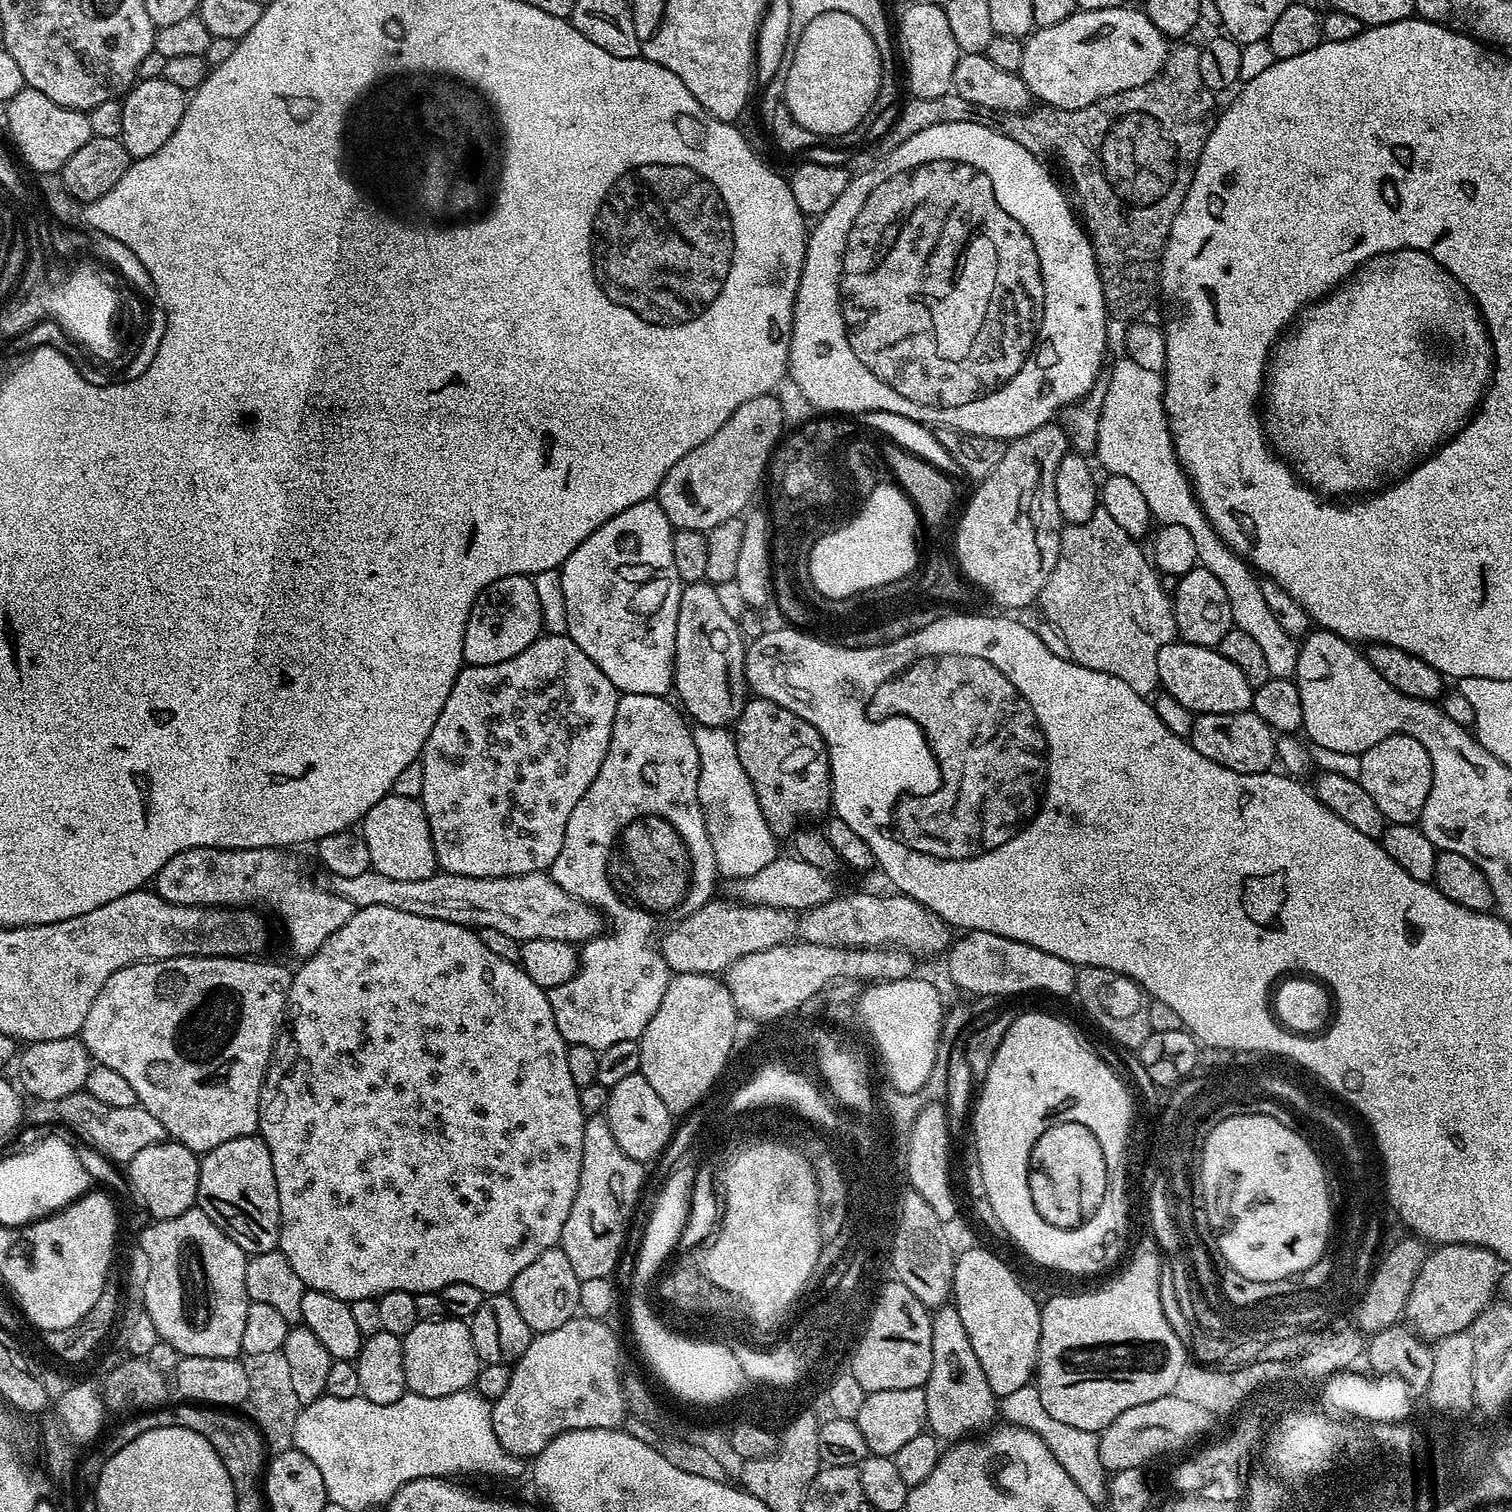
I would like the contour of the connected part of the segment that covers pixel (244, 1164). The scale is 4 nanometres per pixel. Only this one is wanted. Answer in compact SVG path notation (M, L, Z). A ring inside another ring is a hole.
M259 1135L239 1136L230 1142L222 1142L222 1146L214 1146L209 1152L203 1153L200 1160L200 1173L198 1174L198 1194L196 1195L196 1204L199 1211L206 1214L206 1218L210 1218L210 1222L214 1222L214 1226L218 1226L225 1234L234 1241L237 1246L248 1256L257 1256L258 1254L266 1254L267 1252L277 1251L280 1242L280 1207L278 1206L278 1182L274 1178L274 1162L270 1162L270 1150L266 1146L266 1142L260 1139Z

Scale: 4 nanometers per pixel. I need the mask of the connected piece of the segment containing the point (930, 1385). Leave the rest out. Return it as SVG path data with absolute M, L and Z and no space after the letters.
M941 1306L931 1313L931 1318L932 1365L930 1378L923 1387L928 1411L927 1427L941 1441L956 1442L959 1436L983 1424L991 1425L992 1415L998 1412L998 1400L986 1382L986 1374L982 1374L982 1362L978 1362L978 1354L974 1354L974 1346L970 1346L966 1326L962 1326L956 1307Z

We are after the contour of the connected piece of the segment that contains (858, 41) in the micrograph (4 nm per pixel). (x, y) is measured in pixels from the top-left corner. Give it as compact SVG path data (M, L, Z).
M827 12L802 30L802 38L794 50L789 76L785 80L782 97L786 111L795 123L817 137L834 136L840 138L844 132L861 127L869 119L872 103L878 98L880 89L880 55L874 46L874 38L849 12Z

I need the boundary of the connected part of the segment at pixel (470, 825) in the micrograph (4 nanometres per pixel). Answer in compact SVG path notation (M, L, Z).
M567 634L541 635L530 647L522 650L514 658L497 664L477 664L461 668L450 690L450 698L446 698L446 706L442 706L442 714L438 714L438 722L434 722L434 730L430 730L426 738L422 753L422 790L418 799L428 819L437 865L450 876L477 876L478 878L521 876L551 869L554 858L558 858L558 850L562 850L566 822L570 822L570 814L574 806L578 806L582 794L586 794L590 782L594 782L606 758L606 750L610 746L610 734L614 726L617 699L618 693L610 678L602 674L600 667Z

